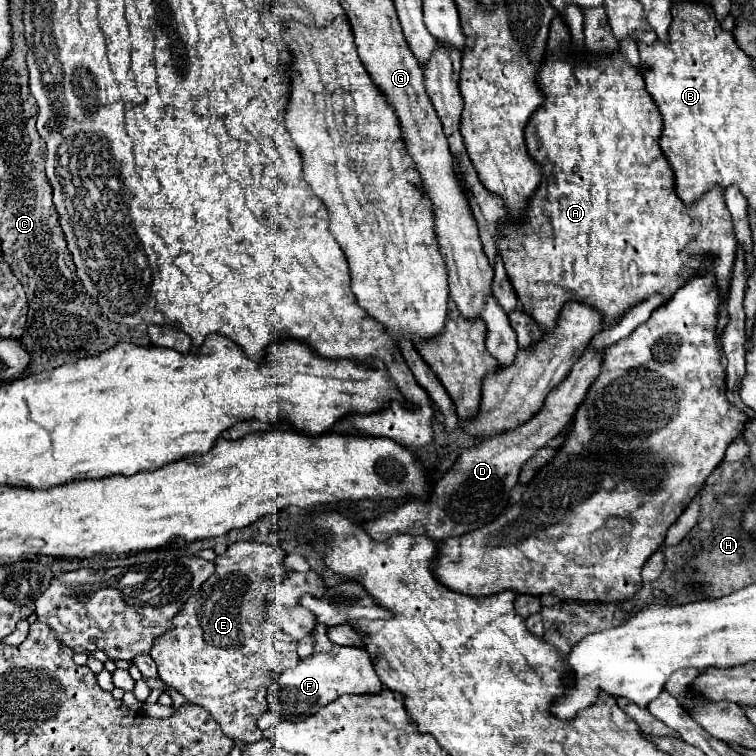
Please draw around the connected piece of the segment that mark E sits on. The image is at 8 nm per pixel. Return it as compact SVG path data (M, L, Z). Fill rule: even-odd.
M260 542L230 544L226 554L216 556L214 574L198 594L184 602L182 610L172 618L172 628L154 640L150 650L160 680L174 686L188 702L208 710L226 736L246 744L262 738L256 720L268 710L266 686L282 670L300 662L296 654L298 642L264 612L270 584L286 574L284 556L278 546Z

